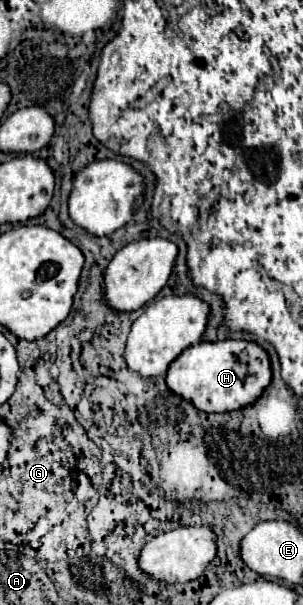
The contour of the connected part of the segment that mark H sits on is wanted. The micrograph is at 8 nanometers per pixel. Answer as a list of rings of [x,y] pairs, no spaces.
[[[248,340],[198,342],[186,348],[168,368],[166,384],[184,400],[192,400],[204,412],[230,412],[252,406],[272,382],[272,366],[266,350]]]

